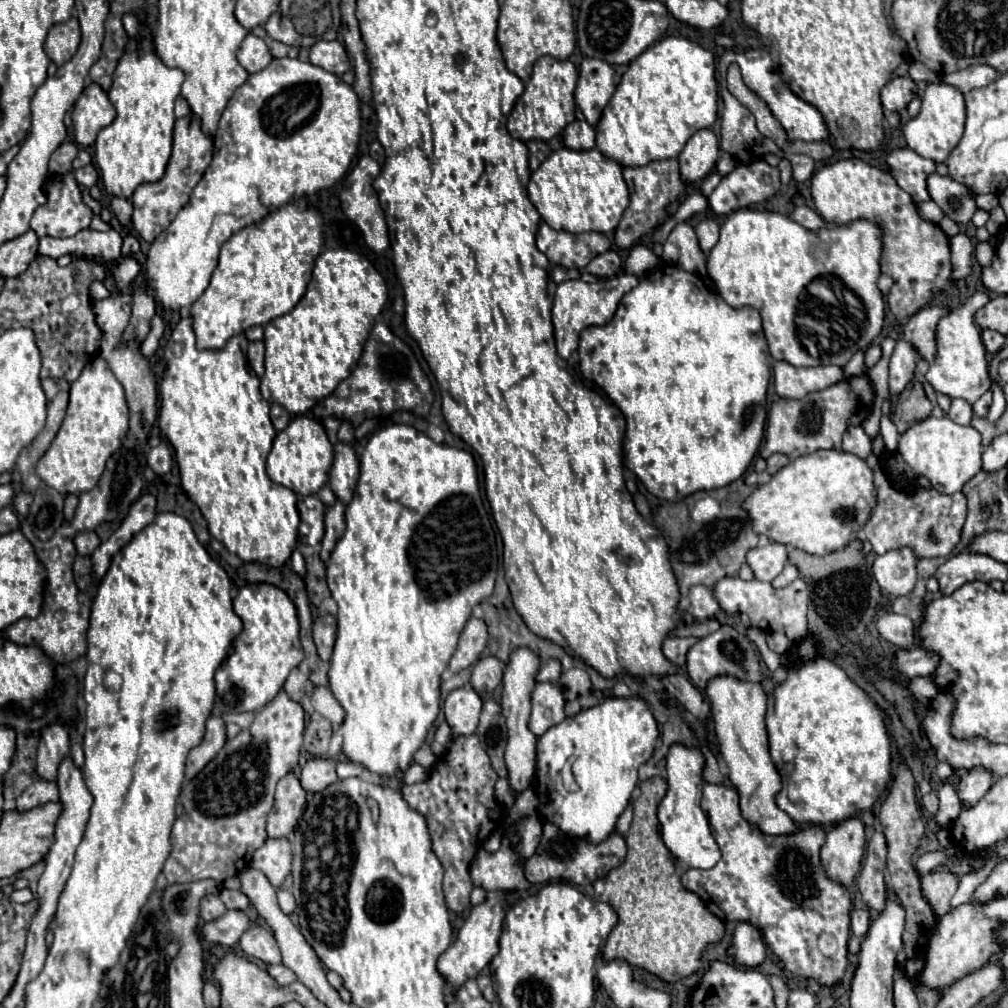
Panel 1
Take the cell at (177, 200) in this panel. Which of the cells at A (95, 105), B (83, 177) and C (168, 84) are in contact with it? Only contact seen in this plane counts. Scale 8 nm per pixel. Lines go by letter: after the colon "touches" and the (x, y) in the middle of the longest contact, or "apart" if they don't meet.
A: apart
B: apart
C: touches (165, 167)

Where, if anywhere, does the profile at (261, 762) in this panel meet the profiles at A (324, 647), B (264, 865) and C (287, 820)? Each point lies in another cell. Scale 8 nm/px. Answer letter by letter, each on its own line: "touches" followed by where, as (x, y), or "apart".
A: apart
B: touches (254, 851)
C: touches (274, 800)

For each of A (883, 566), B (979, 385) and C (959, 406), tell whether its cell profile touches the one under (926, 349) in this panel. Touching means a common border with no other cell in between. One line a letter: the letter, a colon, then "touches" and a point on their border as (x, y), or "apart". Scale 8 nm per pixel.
A: apart
B: touches (935, 336)
C: apart

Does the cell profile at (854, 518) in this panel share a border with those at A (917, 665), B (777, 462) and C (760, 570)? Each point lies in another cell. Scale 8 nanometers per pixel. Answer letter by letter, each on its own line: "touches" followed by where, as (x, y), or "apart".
A: apart
B: touches (780, 468)
C: touches (779, 542)

